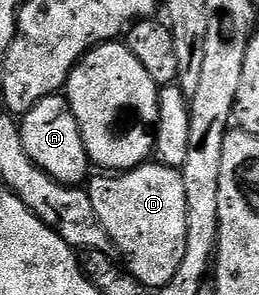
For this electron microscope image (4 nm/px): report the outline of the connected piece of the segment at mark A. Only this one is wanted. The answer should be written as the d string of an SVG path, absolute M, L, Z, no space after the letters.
M56 95L38 101L31 110L22 114L19 130L25 155L29 155L29 159L41 167L41 171L53 175L53 179L66 185L82 186L88 180L93 169L91 157L85 151L81 127L77 127L77 119L66 96Z

